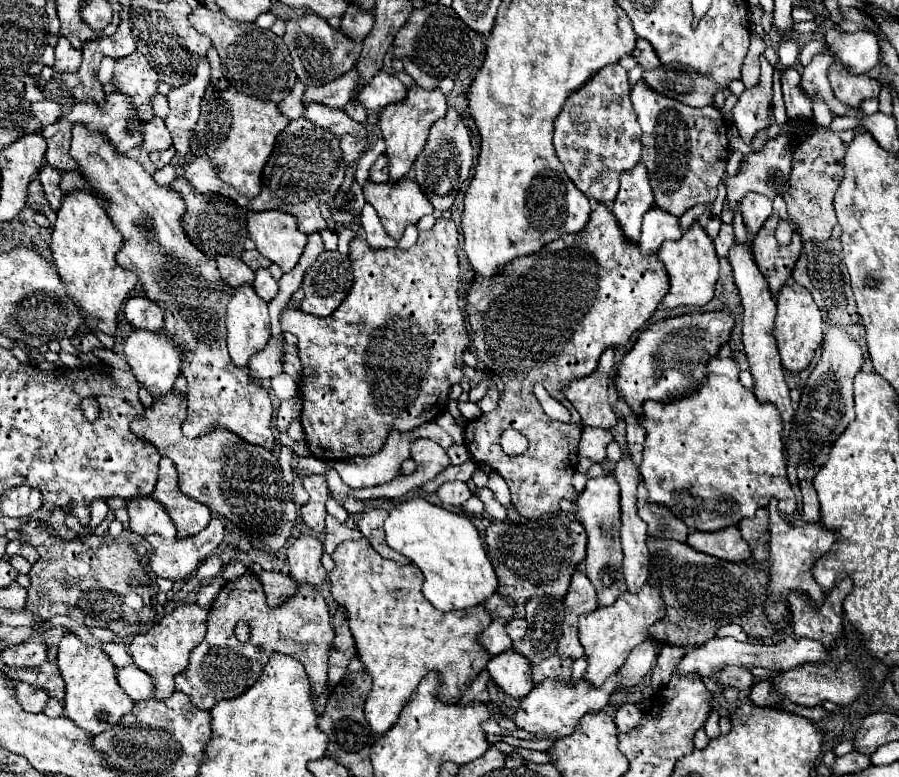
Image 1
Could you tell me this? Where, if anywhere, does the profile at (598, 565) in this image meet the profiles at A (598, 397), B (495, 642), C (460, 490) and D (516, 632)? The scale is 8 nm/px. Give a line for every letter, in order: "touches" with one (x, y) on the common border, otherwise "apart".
A: apart
B: apart
C: apart
D: apart

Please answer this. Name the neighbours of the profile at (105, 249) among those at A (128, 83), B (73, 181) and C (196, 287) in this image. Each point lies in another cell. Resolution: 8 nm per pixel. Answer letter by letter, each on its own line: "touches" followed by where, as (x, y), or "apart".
A: apart
B: touches (76, 190)
C: touches (121, 246)

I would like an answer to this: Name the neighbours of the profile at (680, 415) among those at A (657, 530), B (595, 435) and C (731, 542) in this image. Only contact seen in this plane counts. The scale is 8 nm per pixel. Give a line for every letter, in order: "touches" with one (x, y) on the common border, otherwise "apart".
A: touches (663, 506)
B: apart
C: touches (713, 531)

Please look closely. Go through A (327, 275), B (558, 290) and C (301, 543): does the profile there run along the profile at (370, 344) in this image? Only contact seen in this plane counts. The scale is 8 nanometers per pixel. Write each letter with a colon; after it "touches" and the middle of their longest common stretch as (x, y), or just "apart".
A: touches (338, 304)
B: touches (469, 337)
C: apart

